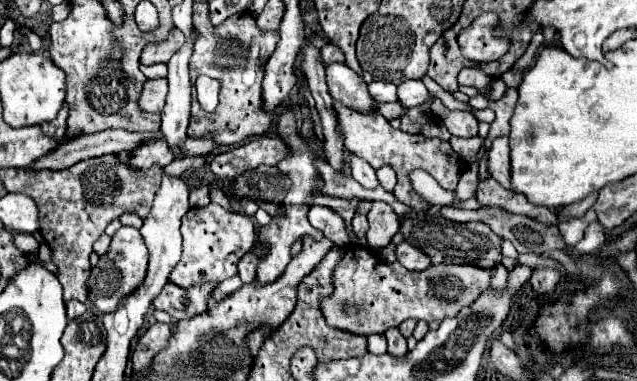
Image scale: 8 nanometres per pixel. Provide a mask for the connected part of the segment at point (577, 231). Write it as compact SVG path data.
M592 207L581 218L572 218L567 222L559 222L558 228L565 243L567 245L574 245L579 242L583 238L586 228L596 219L597 215Z

